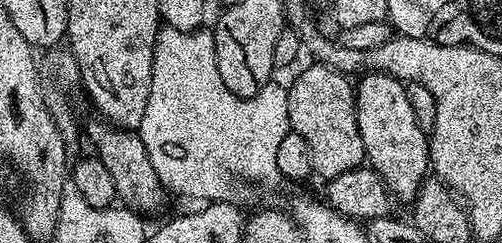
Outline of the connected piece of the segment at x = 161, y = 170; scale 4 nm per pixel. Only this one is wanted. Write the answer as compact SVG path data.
M162 26L153 40L151 93L147 97L147 113L143 113L139 128L147 157L162 188L189 199L227 203L236 200L236 195L247 194L249 183L278 182L275 157L279 154L283 137L291 129L288 100L288 90L280 87L277 81L270 82L264 93L254 98L240 99L223 85L223 77L219 77L212 30L180 31Z

